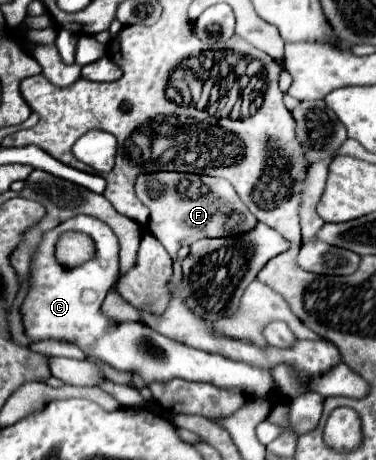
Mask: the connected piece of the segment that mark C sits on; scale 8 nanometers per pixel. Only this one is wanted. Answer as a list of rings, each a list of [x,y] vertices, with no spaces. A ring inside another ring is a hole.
[[[75,216],[75,218],[69,218],[67,222],[59,224],[57,228],[45,232],[45,236],[41,238],[35,254],[31,256],[31,272],[29,272],[31,290],[27,292],[27,298],[25,298],[23,308],[21,308],[21,322],[23,322],[23,328],[25,328],[25,336],[31,342],[61,340],[61,342],[77,344],[85,352],[87,358],[91,358],[95,362],[101,362],[101,364],[109,364],[111,368],[115,368],[119,372],[135,374],[145,382],[145,386],[149,386],[151,382],[169,382],[173,378],[191,378],[191,380],[199,380],[199,382],[211,382],[211,384],[217,384],[221,388],[231,386],[231,388],[247,390],[249,396],[253,394],[257,398],[263,398],[263,386],[267,382],[273,382],[273,378],[265,370],[261,370],[261,368],[257,370],[253,366],[247,366],[243,362],[235,362],[235,360],[229,360],[229,358],[223,358],[223,356],[211,356],[211,354],[207,354],[203,350],[195,350],[191,346],[175,342],[171,338],[165,338],[159,332],[155,332],[155,330],[151,330],[147,326],[141,326],[137,322],[115,322],[109,316],[105,316],[103,310],[101,310],[101,304],[103,304],[107,292],[117,282],[117,278],[119,278],[119,244],[117,244],[117,238],[115,238],[113,230],[107,224],[103,224],[101,220],[97,220],[93,216]],[[67,230],[85,232],[93,240],[97,240],[97,256],[93,260],[81,264],[79,268],[71,268],[71,270],[61,268],[57,264],[55,256],[53,256],[57,238]]]

